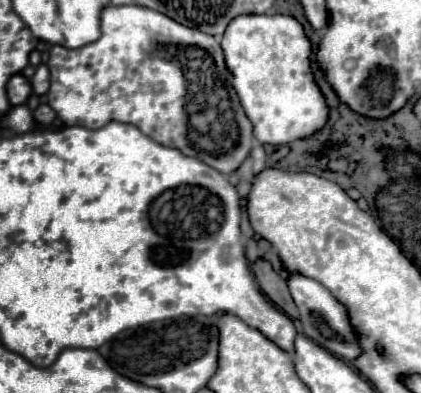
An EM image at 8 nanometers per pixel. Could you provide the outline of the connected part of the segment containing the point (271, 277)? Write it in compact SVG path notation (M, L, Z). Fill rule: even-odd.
M258 257L252 263L252 271L262 287L262 291L292 319L298 319L298 311L296 311L296 303L292 301L292 297L288 295L288 285L284 283L284 279L280 279L280 273L272 267L272 263L268 263L264 257Z

